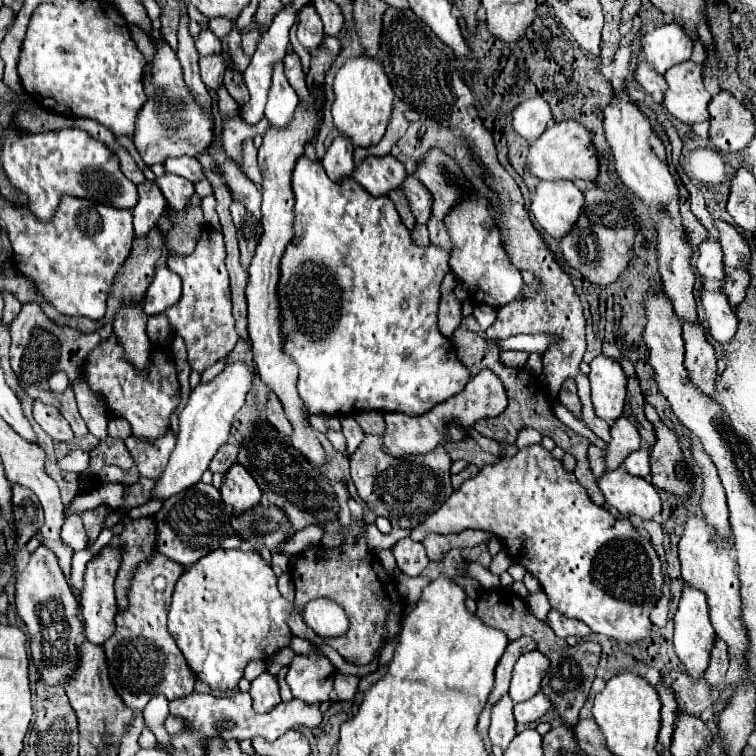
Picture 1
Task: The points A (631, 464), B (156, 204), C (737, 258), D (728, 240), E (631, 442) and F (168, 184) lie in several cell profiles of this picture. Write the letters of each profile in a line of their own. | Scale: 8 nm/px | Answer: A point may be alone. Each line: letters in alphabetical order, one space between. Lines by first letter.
A
B
C D
E
F

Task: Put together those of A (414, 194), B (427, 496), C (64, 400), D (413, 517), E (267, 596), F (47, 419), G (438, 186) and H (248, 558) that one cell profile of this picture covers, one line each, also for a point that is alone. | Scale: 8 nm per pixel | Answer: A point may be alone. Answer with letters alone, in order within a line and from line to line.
A
B D
C
E H
F
G

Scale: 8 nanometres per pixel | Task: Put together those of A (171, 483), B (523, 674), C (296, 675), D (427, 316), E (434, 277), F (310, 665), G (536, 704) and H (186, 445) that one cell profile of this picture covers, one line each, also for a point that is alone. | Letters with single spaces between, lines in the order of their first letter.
A H
B
C F
D E
G

